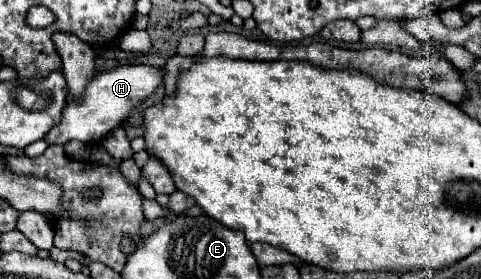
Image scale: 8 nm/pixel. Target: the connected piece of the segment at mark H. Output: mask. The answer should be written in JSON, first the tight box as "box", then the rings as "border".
{"box":[44,64,162,146],"border":[[[130,64],[130,66],[116,66],[106,72],[96,74],[82,98],[70,96],[64,110],[62,110],[62,120],[58,126],[54,126],[44,140],[48,146],[52,144],[66,144],[70,140],[78,140],[84,144],[94,144],[96,140],[100,142],[112,128],[120,126],[126,116],[130,114],[132,108],[136,108],[142,100],[146,100],[158,86],[162,84],[162,72],[158,72],[152,66],[142,66],[142,64]]]}

